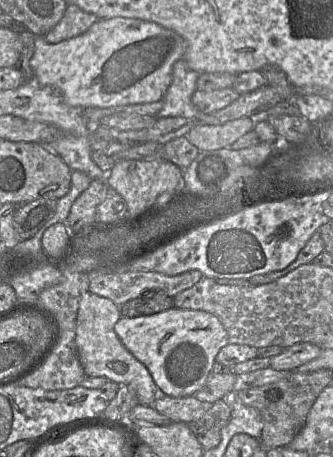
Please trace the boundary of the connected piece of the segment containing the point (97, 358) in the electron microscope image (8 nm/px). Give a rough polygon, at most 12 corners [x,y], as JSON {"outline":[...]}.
{"outline":[[80,297],[75,342],[86,377],[135,390],[139,404],[167,395],[122,344],[119,306]]}

